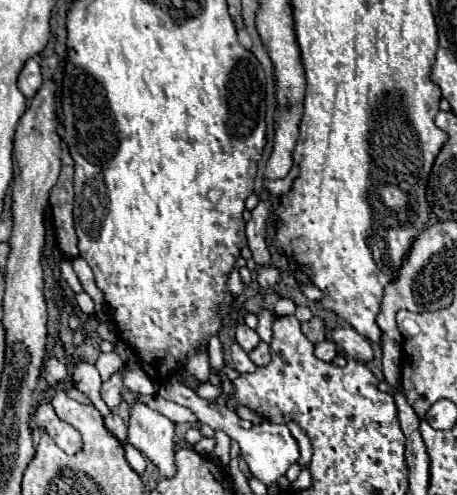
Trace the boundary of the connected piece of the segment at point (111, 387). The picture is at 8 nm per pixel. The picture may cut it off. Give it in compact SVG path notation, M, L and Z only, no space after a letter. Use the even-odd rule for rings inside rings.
M116 372L108 382L102 382L102 388L100 388L100 396L102 400L108 404L108 408L118 408L118 404L122 402L120 398L120 392L124 390L122 386L122 374Z

